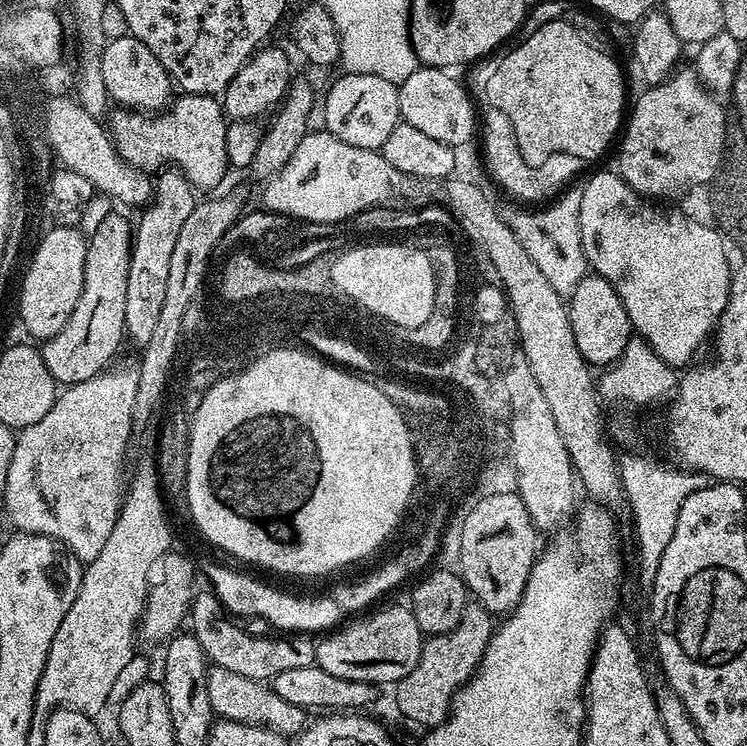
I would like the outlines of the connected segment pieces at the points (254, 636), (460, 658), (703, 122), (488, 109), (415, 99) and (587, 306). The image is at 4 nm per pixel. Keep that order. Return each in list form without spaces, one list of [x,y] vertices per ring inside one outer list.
[[[211,590],[197,591],[193,595],[191,624],[191,635],[196,637],[209,661],[226,666],[226,670],[234,670],[234,674],[242,674],[242,678],[270,682],[282,674],[282,670],[295,670],[298,666],[316,663],[316,640],[311,635],[298,631],[280,631],[271,626],[261,626],[255,619],[235,616]]]
[[[469,602],[462,610],[460,621],[449,632],[425,639],[418,666],[414,666],[414,670],[410,670],[410,674],[406,674],[406,678],[394,686],[397,710],[406,719],[416,724],[425,724],[428,730],[442,723],[452,708],[456,691],[475,674],[493,631],[493,613],[487,612],[478,603]]]
[[[692,66],[677,67],[660,84],[644,90],[627,113],[615,149],[615,171],[645,198],[680,196],[691,188],[711,185],[726,160],[730,127],[719,99],[704,87]]]
[[[495,55],[481,61],[475,68],[474,86],[472,92],[480,113],[480,122],[482,125],[482,136],[484,132],[484,158],[486,166],[491,176],[498,180],[499,184],[510,194],[522,199],[522,202],[532,202],[528,200],[540,200],[542,202],[555,197],[574,177],[584,168],[591,167],[598,162],[594,156],[580,156],[580,152],[564,152],[564,148],[552,148],[552,152],[548,152],[548,156],[540,156],[540,160],[528,160],[528,156],[524,156],[524,148],[520,148],[520,132],[516,132],[516,124],[512,124],[512,116],[508,116],[508,112],[504,112],[504,108],[500,108],[500,104],[496,104],[496,100],[492,100],[492,96],[488,96],[488,80],[492,80],[492,76],[496,76],[496,68],[500,68],[500,64],[504,64],[504,55]]]
[[[418,66],[410,78],[398,85],[398,106],[403,123],[424,131],[429,138],[438,138],[438,142],[461,146],[470,143],[475,132],[477,135],[478,112],[469,89],[464,89],[452,74],[442,68]]]
[[[589,274],[574,286],[572,295],[567,297],[568,325],[574,334],[574,342],[589,366],[611,366],[626,350],[628,341],[633,339],[632,323],[626,314],[626,306],[622,306],[622,298],[618,298],[618,290],[606,282],[606,278]]]

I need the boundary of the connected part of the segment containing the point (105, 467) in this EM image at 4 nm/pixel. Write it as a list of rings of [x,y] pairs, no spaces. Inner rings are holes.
[[[109,367],[86,382],[67,385],[44,417],[19,429],[14,458],[10,458],[10,470],[6,470],[6,490],[2,500],[13,529],[54,538],[82,562],[98,558],[102,546],[106,546],[106,538],[110,538],[114,530],[122,503],[120,475],[124,472],[128,439],[134,431],[132,415],[140,374],[135,367],[116,367]]]

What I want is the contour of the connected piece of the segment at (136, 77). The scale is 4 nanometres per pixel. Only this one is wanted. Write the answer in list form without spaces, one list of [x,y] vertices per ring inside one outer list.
[[[129,34],[107,41],[100,61],[102,82],[106,82],[108,95],[117,105],[133,110],[163,110],[169,107],[174,96],[172,78],[162,62],[158,62],[158,58],[154,58],[154,54],[150,54],[150,50],[138,39]]]

